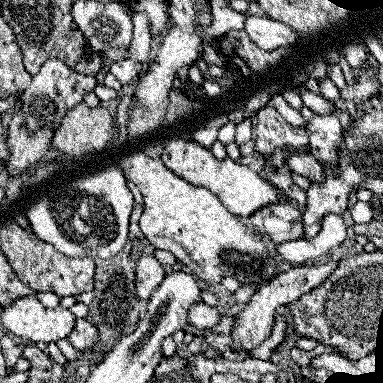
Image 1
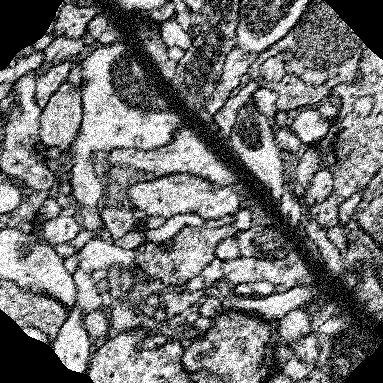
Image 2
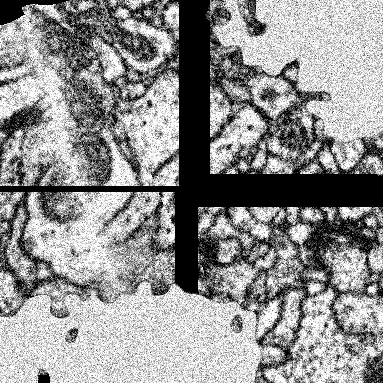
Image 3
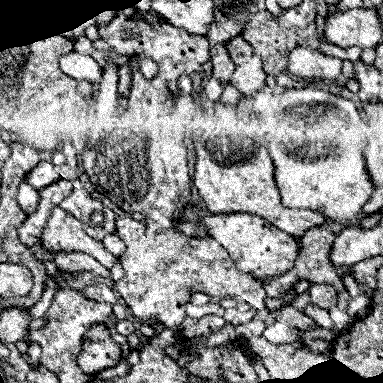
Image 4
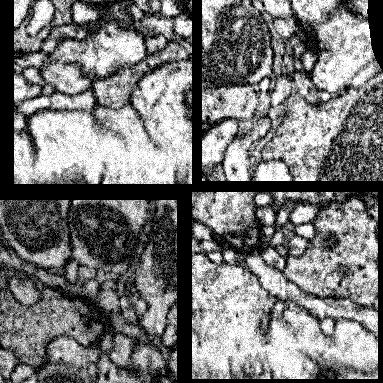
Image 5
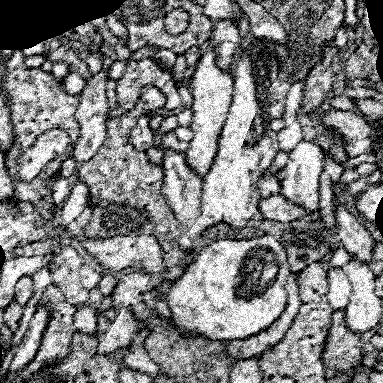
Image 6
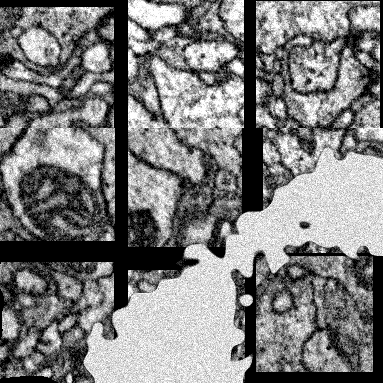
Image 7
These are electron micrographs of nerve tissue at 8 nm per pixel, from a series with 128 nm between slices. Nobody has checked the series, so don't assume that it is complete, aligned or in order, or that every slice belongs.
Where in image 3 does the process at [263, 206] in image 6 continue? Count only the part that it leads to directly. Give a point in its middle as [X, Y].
[111, 67]

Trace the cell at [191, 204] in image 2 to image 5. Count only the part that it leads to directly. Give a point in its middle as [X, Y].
[171, 101]

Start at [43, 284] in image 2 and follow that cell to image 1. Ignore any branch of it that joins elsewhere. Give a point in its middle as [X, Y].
[108, 23]

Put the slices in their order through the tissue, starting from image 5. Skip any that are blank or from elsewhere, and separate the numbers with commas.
5, 4, 7, 2, 3, 1, 6

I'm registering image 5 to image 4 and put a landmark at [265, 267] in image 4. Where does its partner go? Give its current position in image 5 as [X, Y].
[175, 93]

